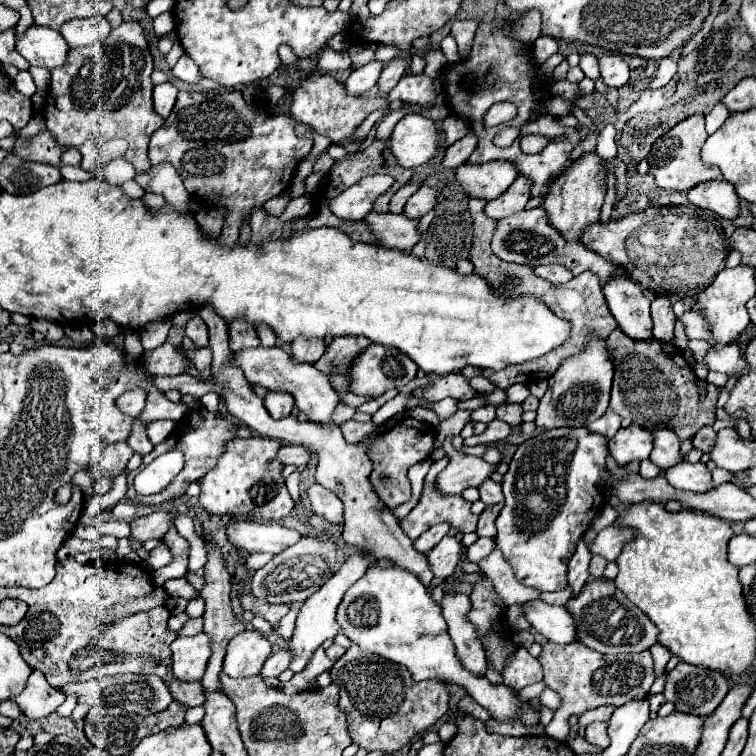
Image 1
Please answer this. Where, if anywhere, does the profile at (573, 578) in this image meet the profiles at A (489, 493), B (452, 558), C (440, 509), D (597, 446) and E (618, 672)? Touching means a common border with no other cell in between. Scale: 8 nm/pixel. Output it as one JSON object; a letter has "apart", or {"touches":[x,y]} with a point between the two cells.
{"A":"apart","B":"apart","C":"apart","D":{"touches":[569,560]},"E":"apart"}

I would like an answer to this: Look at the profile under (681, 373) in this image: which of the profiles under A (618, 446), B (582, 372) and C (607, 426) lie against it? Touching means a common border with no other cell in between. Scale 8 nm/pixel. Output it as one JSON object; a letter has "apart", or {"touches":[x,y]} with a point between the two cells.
{"A":{"touches":[642,426]},"B":{"touches":[613,371]},"C":{"touches":[615,412]}}

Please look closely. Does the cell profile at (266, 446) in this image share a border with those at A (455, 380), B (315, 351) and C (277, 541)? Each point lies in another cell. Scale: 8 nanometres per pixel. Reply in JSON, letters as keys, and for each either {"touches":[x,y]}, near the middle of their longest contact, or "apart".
{"A":"apart","B":"apart","C":{"touches":[256,519]}}

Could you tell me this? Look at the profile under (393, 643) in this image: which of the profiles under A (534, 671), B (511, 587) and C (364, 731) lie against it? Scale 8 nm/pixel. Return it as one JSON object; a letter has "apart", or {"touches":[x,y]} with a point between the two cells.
{"A":{"touches":[509,686]},"B":"apart","C":{"touches":[399,664]}}

